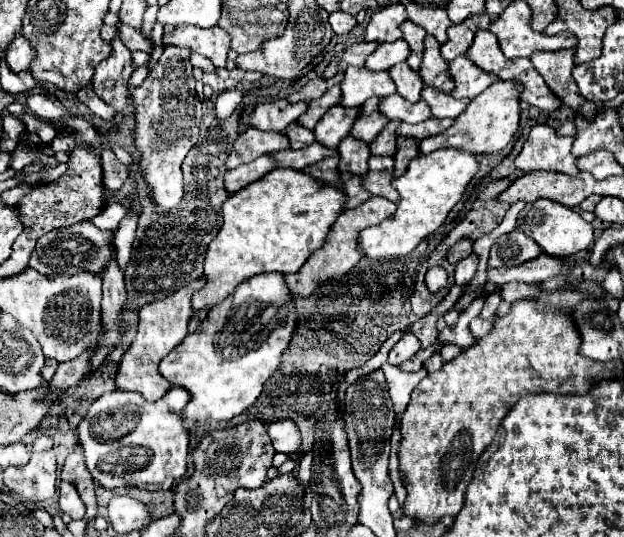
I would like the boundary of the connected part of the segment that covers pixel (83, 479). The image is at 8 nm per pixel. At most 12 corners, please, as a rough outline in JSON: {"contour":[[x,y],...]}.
{"contour":[[79,447],[65,459],[61,479],[77,487],[87,505],[97,515],[95,483]]}

